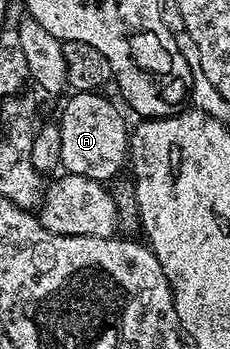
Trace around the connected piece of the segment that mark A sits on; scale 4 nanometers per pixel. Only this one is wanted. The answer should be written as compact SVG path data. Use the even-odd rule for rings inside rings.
M80 91L72 94L72 99L63 107L63 116L57 119L61 129L61 167L66 174L80 175L100 181L114 180L129 159L129 123L123 120L123 115L103 96L94 91Z

